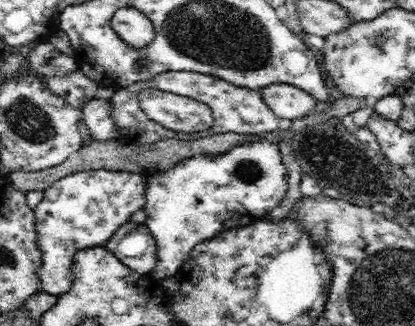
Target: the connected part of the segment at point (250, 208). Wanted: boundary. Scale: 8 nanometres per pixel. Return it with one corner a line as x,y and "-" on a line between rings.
260,135
258,140
239,143
227,153
194,155
190,159
184,159
182,163
176,163
168,171
147,174
143,208
146,214
145,225
151,232
153,243
158,246
156,267
150,275
153,275
157,282
176,277
180,266
188,259
190,251
197,243
213,238
221,231
248,227
261,221
265,214
280,205
288,188
288,181
278,143
272,143
267,135

